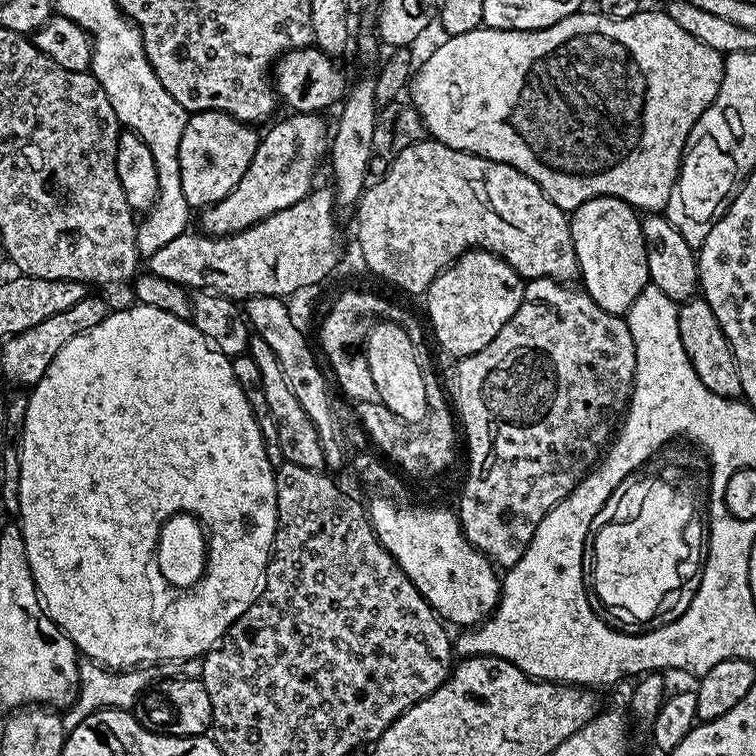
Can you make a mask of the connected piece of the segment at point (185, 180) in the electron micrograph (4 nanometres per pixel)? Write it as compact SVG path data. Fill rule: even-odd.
M193 112L182 130L180 169L182 194L189 209L203 210L218 203L246 174L256 153L258 132L253 125L227 116L225 112Z

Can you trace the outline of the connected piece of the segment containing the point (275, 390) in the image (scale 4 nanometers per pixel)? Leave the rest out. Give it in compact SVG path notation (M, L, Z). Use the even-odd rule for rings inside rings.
M253 335L250 340L250 354L254 362L258 362L258 370L262 370L262 390L266 394L266 406L270 406L270 414L274 414L274 426L278 426L278 446L282 446L282 454L287 463L294 466L306 466L306 470L321 471L325 467L322 438L306 415L306 410L298 403L298 398L286 386L286 378L282 375L282 366L278 366L278 354L262 342L262 338Z

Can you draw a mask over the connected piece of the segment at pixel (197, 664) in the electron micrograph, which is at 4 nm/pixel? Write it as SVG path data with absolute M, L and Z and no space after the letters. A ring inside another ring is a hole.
M197 658L179 662L164 662L159 667L137 666L127 670L113 670L105 668L104 665L96 663L95 660L81 659L80 690L76 694L76 699L72 701L70 707L63 713L64 731L65 733L74 731L83 720L90 718L90 714L99 712L101 708L131 709L136 701L161 677L195 680L202 674L203 665L203 659Z

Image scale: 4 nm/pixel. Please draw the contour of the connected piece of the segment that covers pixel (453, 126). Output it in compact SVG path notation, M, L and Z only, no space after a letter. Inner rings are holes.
M581 10L572 16L562 18L558 22L554 22L554 26L546 26L545 28L536 28L533 32L523 32L522 30L498 30L497 28L485 28L483 26L470 30L466 34L458 34L457 36L448 36L444 41L429 54L424 60L424 65L417 67L414 72L414 83L411 85L410 97L411 103L418 110L418 114L424 119L424 126L427 135L431 139L442 142L446 146L450 146L454 150L462 150L463 152L473 152L475 156L485 156L487 160L497 160L503 164L509 164L514 170L518 170L522 174L526 174L526 178L530 178L542 191L548 195L550 202L554 202L554 206L564 208L564 176L572 176L572 180L576 185L573 186L572 192L576 195L577 201L589 200L590 198L598 198L599 196L613 196L619 200L624 200L632 208L639 210L644 214L660 214L668 207L668 199L672 197L674 189L678 184L680 175L680 162L684 159L684 149L688 147L688 135L692 127L698 122L698 118L704 113L708 107L714 102L714 98L718 94L718 90L722 86L722 74L724 73L724 56L718 50L710 50L710 46L705 46L703 42L698 42L698 38L690 38L690 34L686 34L686 30L682 30L682 26L678 26L678 22L674 22L674 18L668 16L667 11L648 12L642 10L638 14L634 14L630 18L622 18L621 20L611 20L600 15L599 11Z

